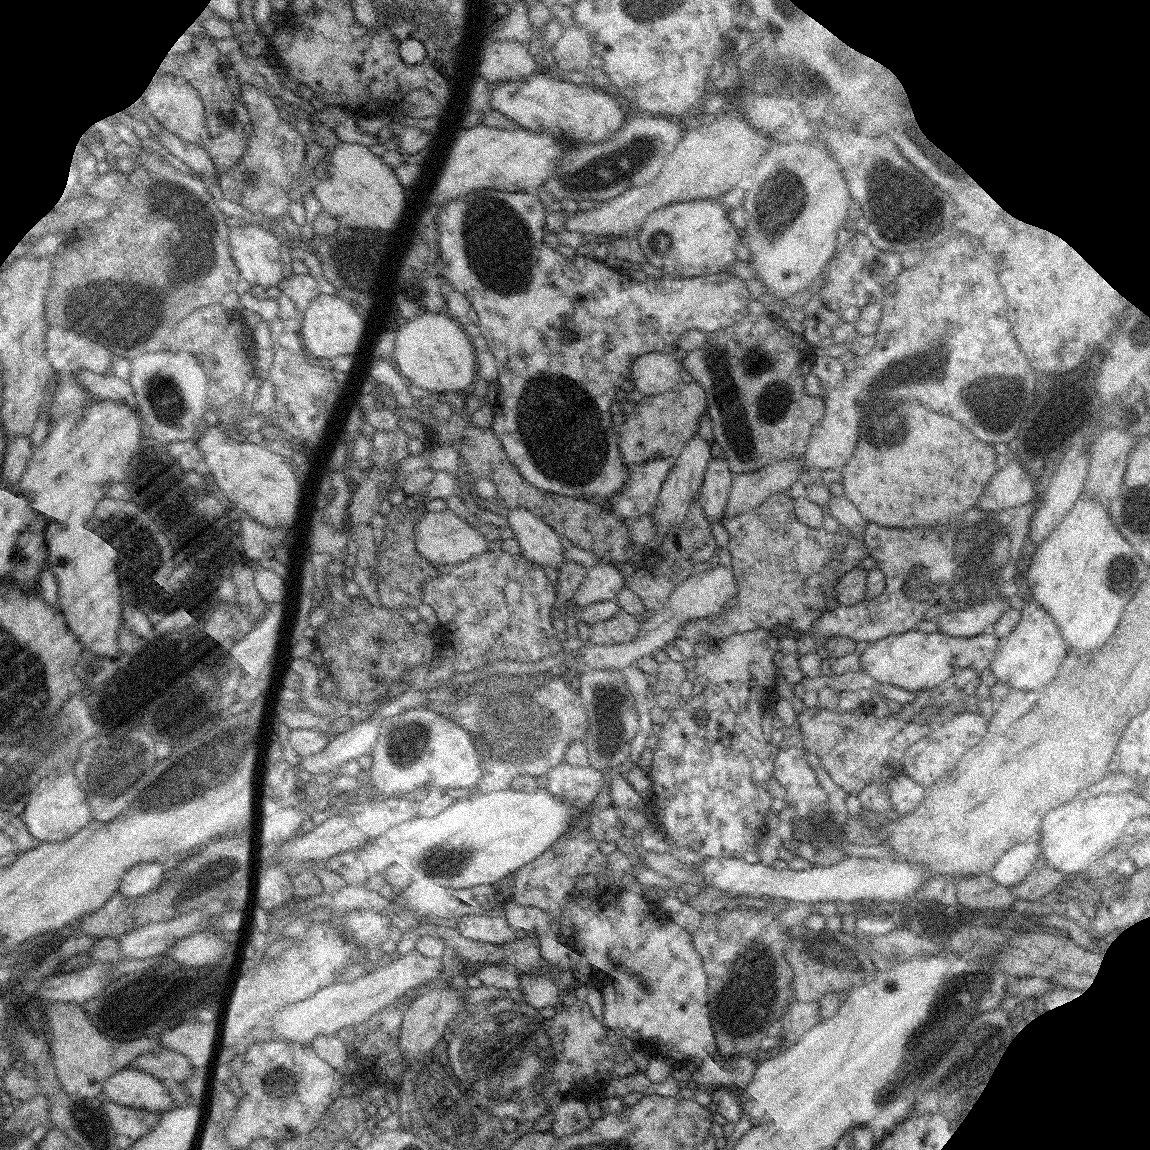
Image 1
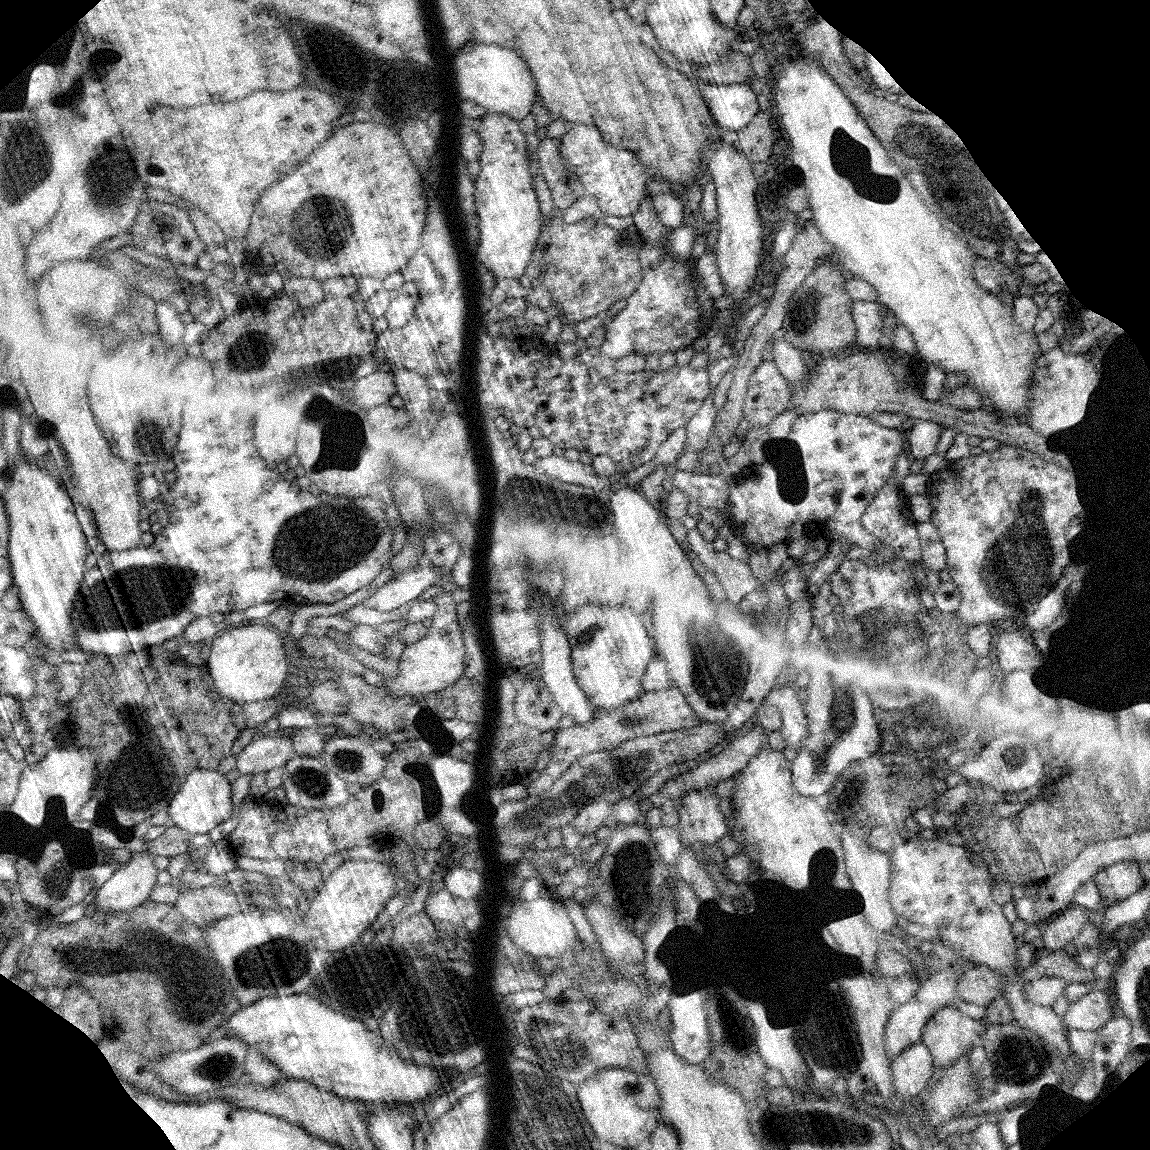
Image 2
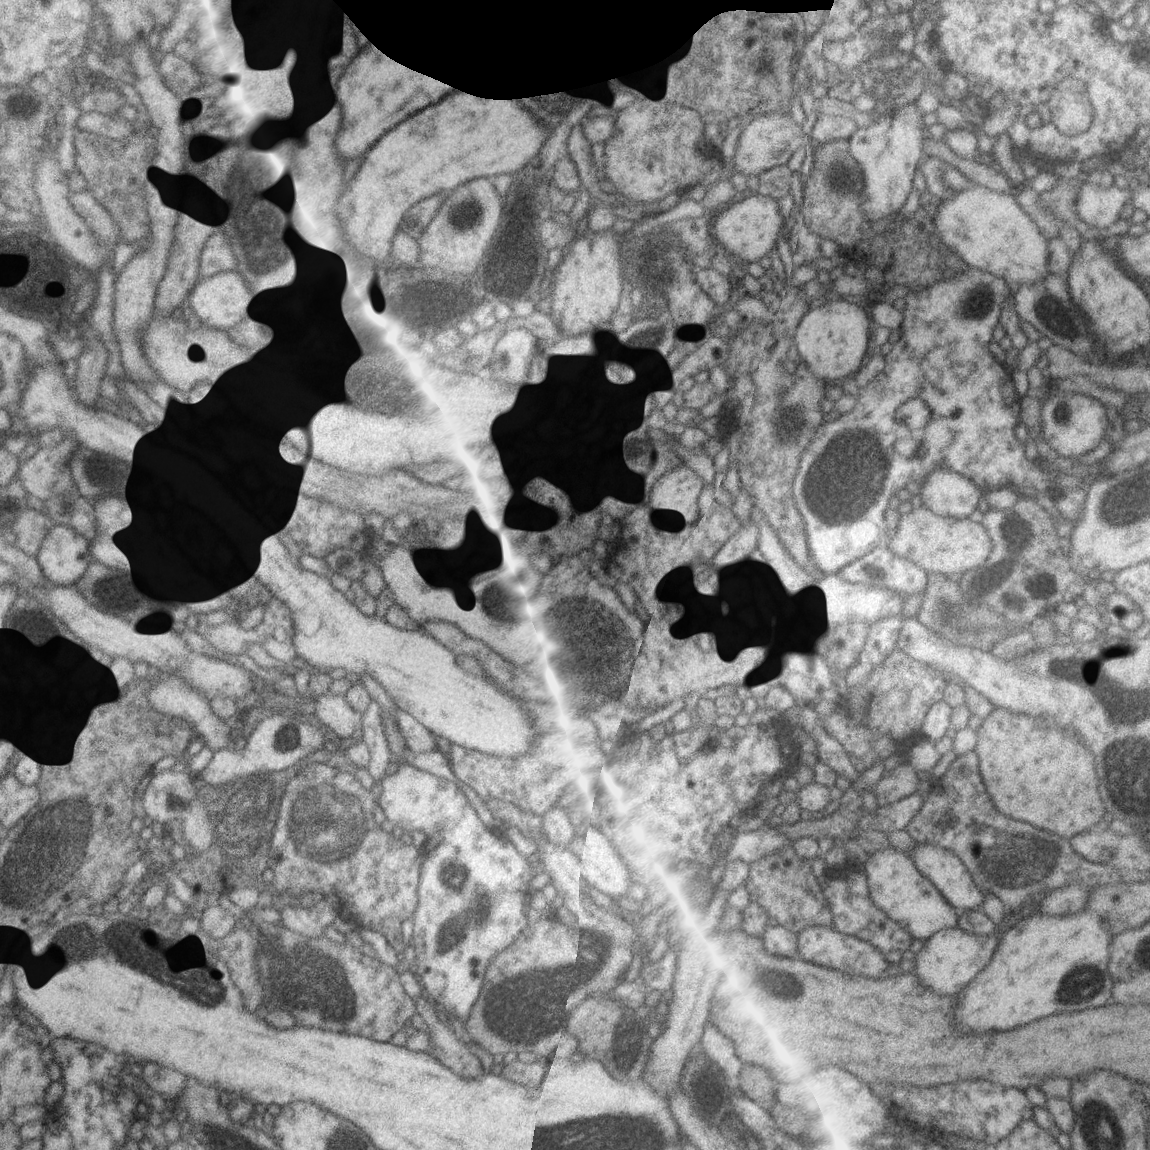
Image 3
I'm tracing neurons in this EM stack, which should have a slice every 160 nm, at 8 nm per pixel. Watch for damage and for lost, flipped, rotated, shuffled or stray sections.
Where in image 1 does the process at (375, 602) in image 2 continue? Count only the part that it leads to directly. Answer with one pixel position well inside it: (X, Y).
(540, 543)

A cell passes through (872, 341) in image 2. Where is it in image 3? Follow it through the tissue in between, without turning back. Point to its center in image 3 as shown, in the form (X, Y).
(519, 1073)

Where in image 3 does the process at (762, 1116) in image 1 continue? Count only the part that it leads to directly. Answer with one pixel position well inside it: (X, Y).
(446, 1046)

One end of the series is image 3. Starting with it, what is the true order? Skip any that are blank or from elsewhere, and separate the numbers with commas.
3, 1, 2

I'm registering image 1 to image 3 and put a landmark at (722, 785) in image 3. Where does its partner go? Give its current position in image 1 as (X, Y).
(735, 738)

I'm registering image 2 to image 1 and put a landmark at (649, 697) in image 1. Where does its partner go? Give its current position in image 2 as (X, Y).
(540, 467)

